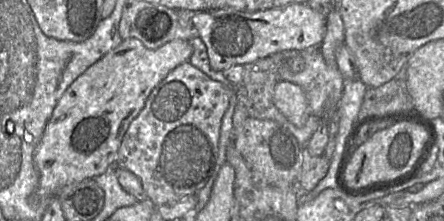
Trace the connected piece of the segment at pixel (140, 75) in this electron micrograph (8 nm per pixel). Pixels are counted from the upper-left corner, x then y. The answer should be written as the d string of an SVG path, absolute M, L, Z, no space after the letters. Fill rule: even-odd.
M129 38L105 54L76 78L66 89L49 119L33 160L39 174L38 186L29 196L30 205L49 203L61 189L84 179L94 179L108 167L116 165L122 138L132 120L143 109L151 91L178 65L189 61L193 47L189 40L175 39L157 49L146 48L139 40Z

